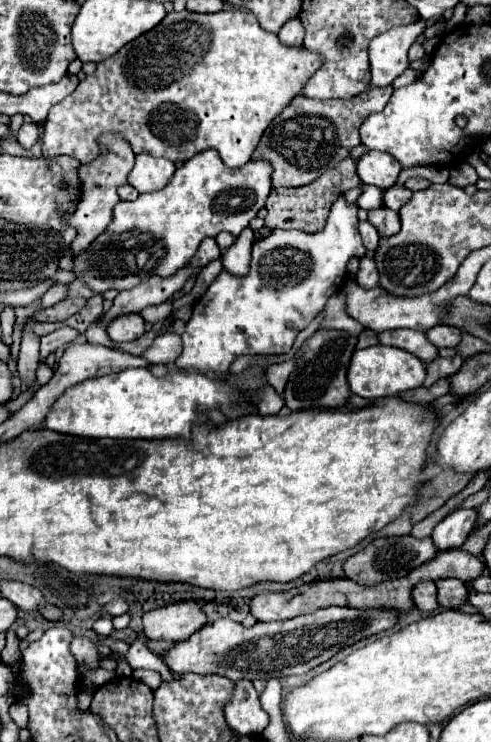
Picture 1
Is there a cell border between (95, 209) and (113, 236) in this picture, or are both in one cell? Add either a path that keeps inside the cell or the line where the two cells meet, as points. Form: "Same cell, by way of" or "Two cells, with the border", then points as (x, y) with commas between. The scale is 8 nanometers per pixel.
Two cells, with the border (73, 256), (84, 252), (97, 236), (105, 232), (111, 223), (112, 211), (120, 201)

